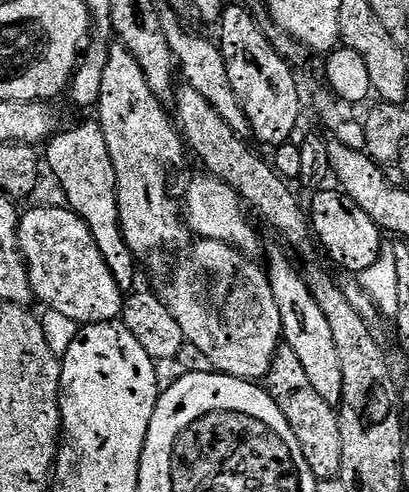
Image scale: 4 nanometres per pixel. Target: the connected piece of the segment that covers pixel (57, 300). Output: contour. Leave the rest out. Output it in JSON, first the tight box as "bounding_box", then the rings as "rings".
{"bounding_box":[17,206,127,325],"rings":[[[68,206],[33,207],[26,215],[24,212],[17,224],[17,242],[29,270],[33,294],[46,303],[48,310],[63,313],[79,325],[121,319],[127,295],[116,284],[91,229]]]}

